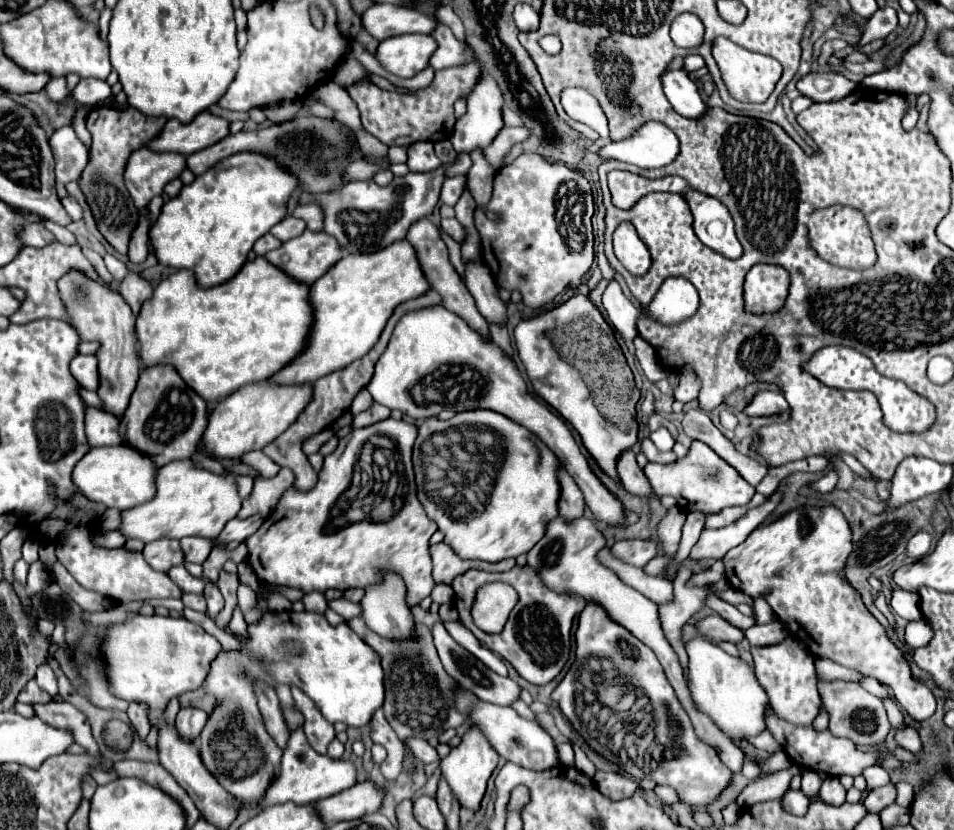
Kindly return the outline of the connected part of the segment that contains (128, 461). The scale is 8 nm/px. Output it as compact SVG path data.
M112 446L112 448L92 448L84 458L74 466L72 482L78 490L92 502L100 502L108 508L128 510L138 504L154 498L154 472L156 466L150 458L144 458L130 446Z

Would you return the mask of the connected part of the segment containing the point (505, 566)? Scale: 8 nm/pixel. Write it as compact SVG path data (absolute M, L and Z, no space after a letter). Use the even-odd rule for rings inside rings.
M444 542L432 544L430 554L432 554L432 564L434 564L434 570L432 570L434 582L442 582L442 584L452 584L452 580L456 576L460 576L472 568L486 570L486 572L506 572L506 570L512 570L516 564L514 558L502 560L498 564L490 564L490 562L482 562L482 560L462 560Z

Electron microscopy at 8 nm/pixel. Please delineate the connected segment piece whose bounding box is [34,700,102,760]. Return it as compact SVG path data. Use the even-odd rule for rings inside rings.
M48 702L48 704L34 704L34 710L36 710L36 716L54 726L54 728L64 728L64 730L70 730L70 734L74 736L74 742L80 744L82 748L86 748L86 752L90 756L94 756L96 760L100 760L100 750L98 750L98 744L94 742L92 738L92 732L90 732L90 724L86 722L84 714L78 712L72 704L68 702Z

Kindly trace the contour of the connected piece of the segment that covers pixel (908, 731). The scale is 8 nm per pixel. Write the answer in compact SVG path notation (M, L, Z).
M902 726L902 728L896 728L894 730L896 734L894 734L894 740L896 740L896 744L900 746L900 748L906 748L906 750L910 750L910 752L920 752L920 736L918 736L918 732L912 728L912 726Z

